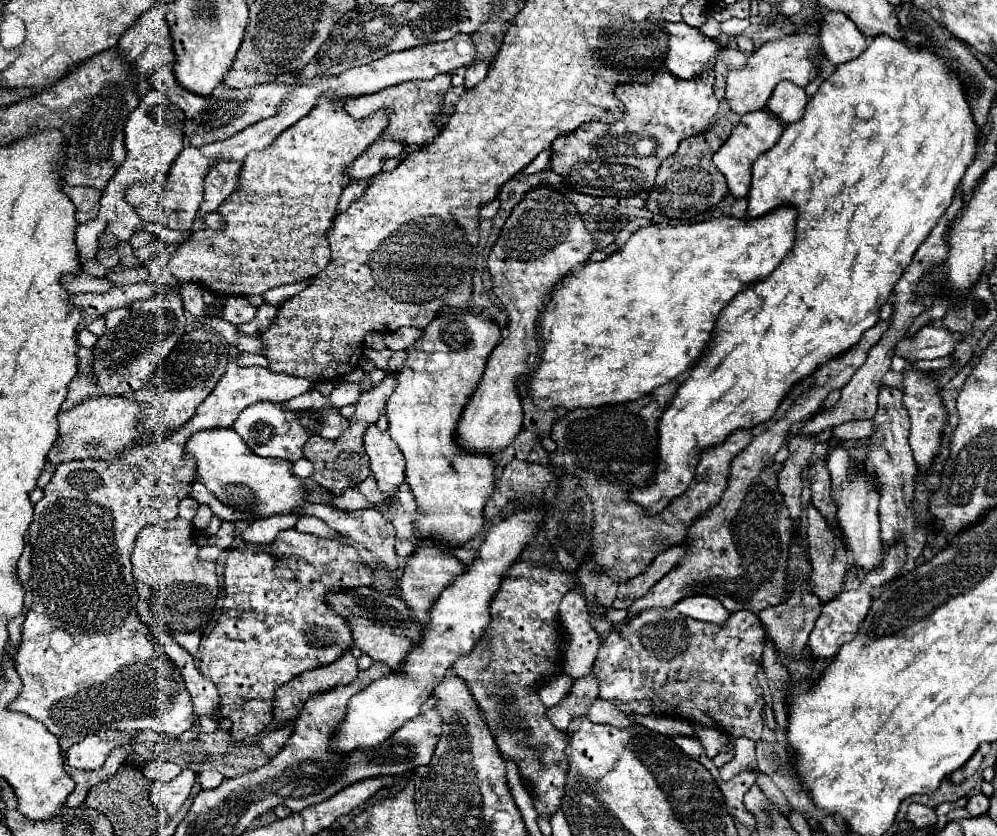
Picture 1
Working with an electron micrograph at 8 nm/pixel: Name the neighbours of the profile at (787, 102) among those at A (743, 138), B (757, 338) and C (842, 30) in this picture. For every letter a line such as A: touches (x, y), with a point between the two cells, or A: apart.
A: touches (776, 116)
B: touches (801, 116)
C: apart

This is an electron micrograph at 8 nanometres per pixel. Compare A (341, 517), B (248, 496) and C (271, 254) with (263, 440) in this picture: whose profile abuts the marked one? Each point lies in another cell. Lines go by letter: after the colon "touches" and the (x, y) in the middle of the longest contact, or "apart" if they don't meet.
A: apart
B: touches (255, 453)
C: apart

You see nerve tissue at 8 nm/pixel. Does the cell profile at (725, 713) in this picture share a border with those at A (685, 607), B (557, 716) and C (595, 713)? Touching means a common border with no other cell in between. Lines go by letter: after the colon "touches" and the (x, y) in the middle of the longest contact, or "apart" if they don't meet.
A: touches (700, 619)
B: touches (598, 683)
C: touches (614, 705)

